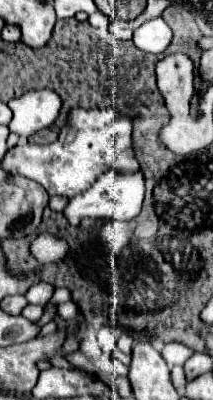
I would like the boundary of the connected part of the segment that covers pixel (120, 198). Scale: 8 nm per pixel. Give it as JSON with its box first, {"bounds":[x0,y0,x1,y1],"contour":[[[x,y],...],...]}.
{"bounds":[64,170,144,224],"contour":[[[108,170],[102,176],[98,176],[98,180],[94,180],[94,184],[86,192],[74,196],[70,200],[70,204],[66,206],[64,214],[66,214],[70,224],[80,224],[82,218],[132,220],[140,214],[142,200],[144,200],[144,174],[142,172],[120,174],[116,170]]]}

